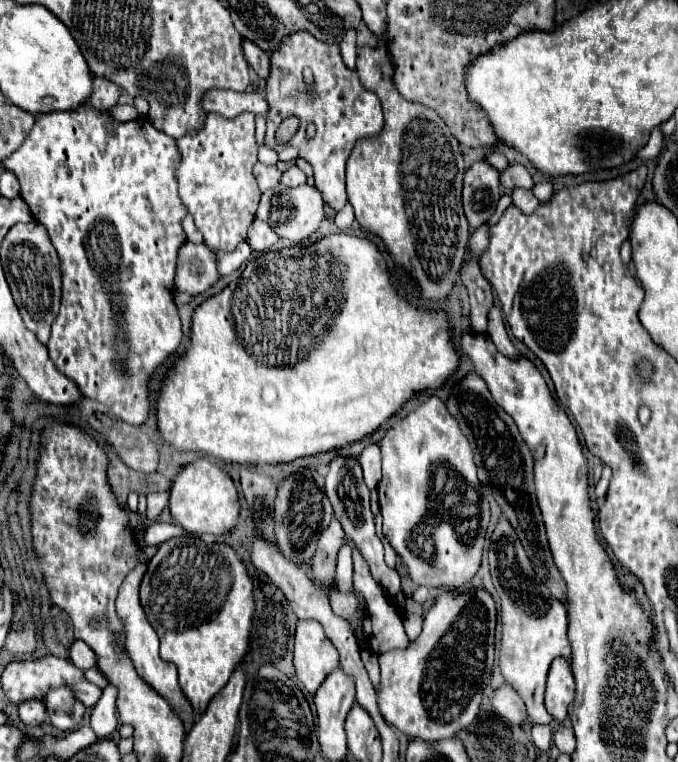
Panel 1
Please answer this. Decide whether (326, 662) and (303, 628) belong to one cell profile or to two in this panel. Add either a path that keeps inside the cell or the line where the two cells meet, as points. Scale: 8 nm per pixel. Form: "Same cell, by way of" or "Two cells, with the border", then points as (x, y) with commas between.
Same cell, by way of (314, 656)

